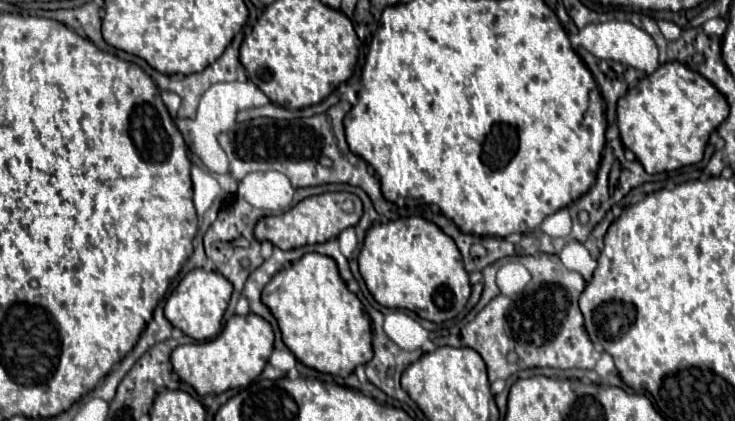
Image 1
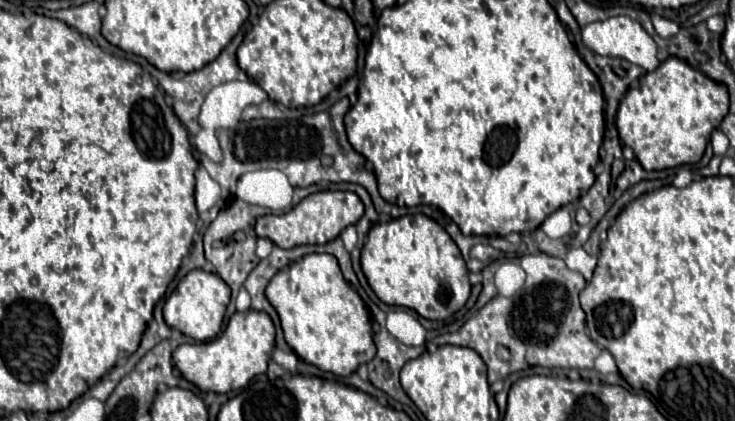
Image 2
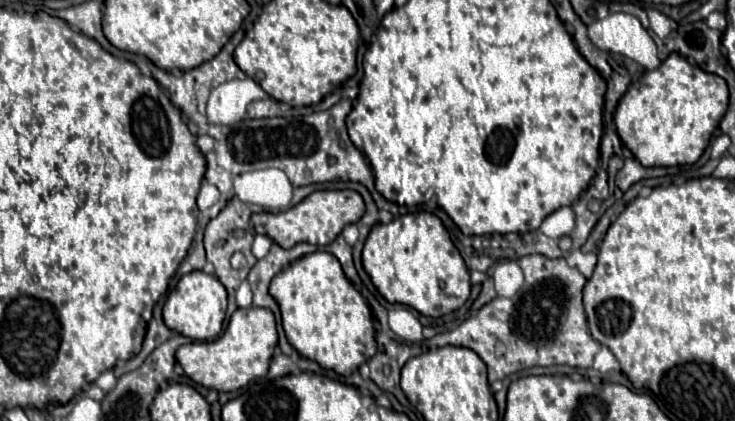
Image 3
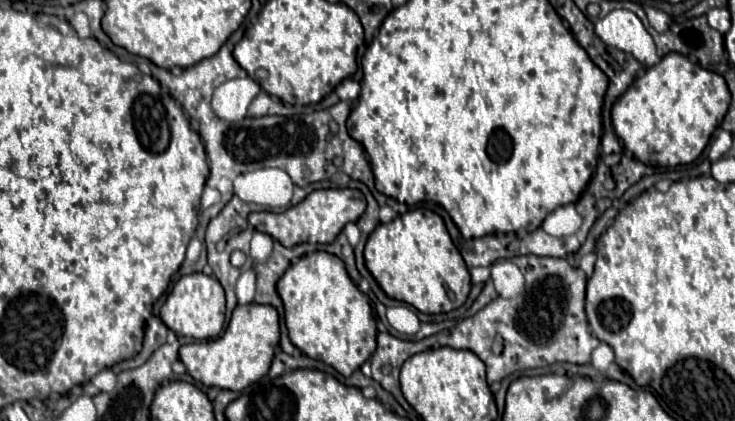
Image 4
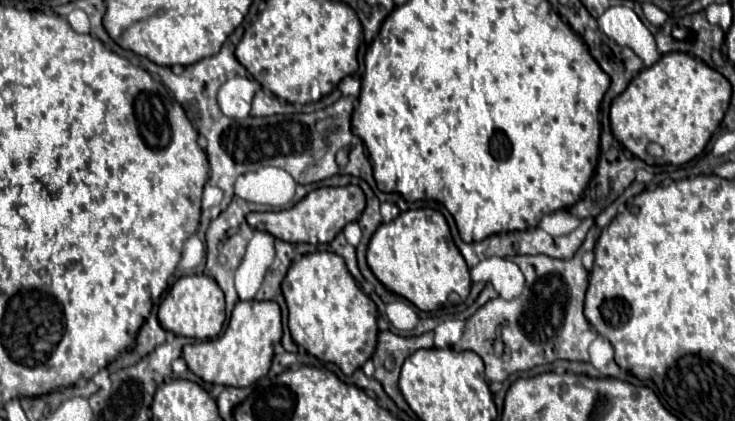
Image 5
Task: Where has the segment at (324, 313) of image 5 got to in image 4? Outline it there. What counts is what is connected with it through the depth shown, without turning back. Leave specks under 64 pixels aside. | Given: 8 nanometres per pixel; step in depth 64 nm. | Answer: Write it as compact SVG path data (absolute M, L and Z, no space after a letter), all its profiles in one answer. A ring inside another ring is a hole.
M328 252L302 256L278 280L286 310L286 328L294 346L314 360L334 366L342 376L358 370L376 350L376 320L372 306L348 276L344 262Z

